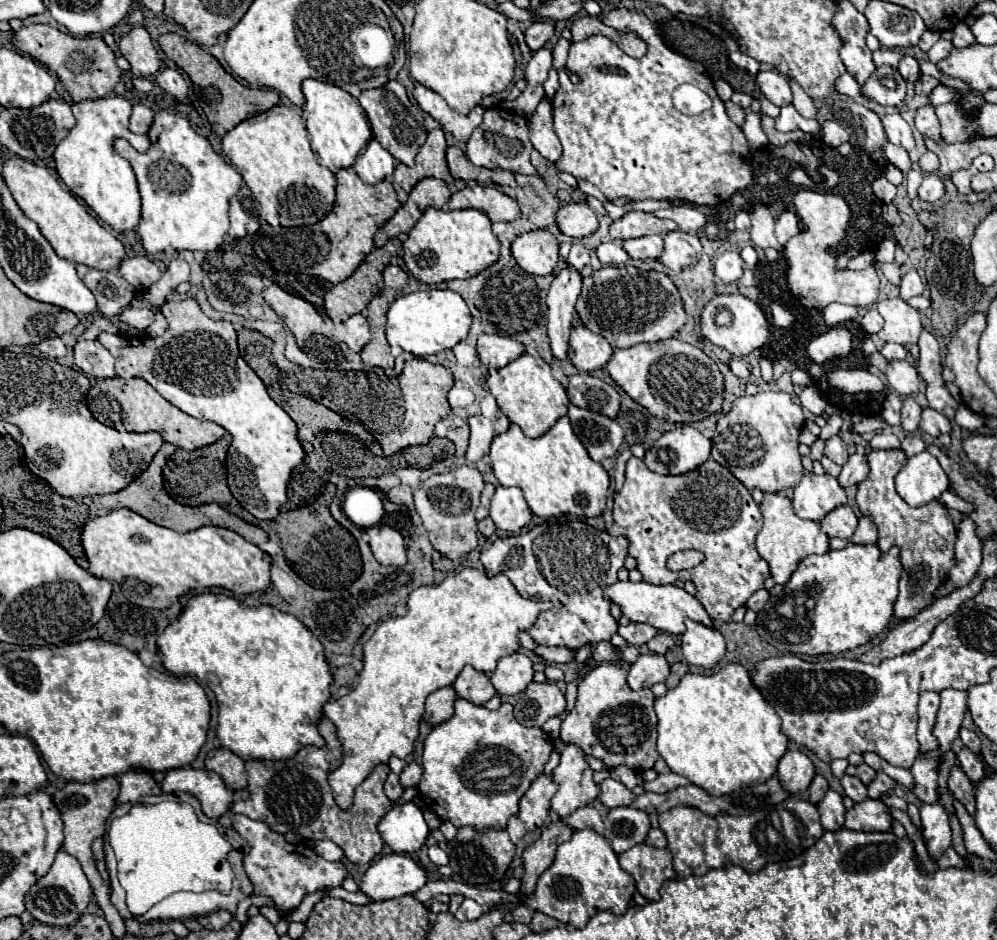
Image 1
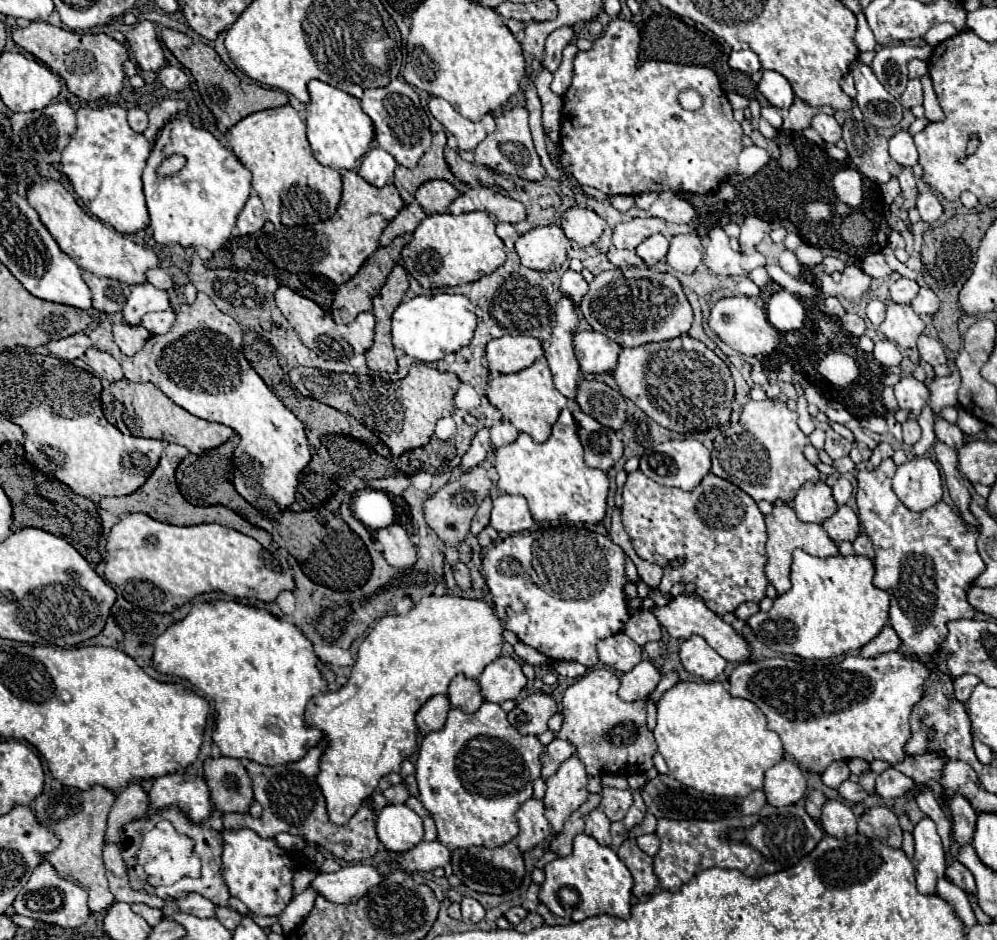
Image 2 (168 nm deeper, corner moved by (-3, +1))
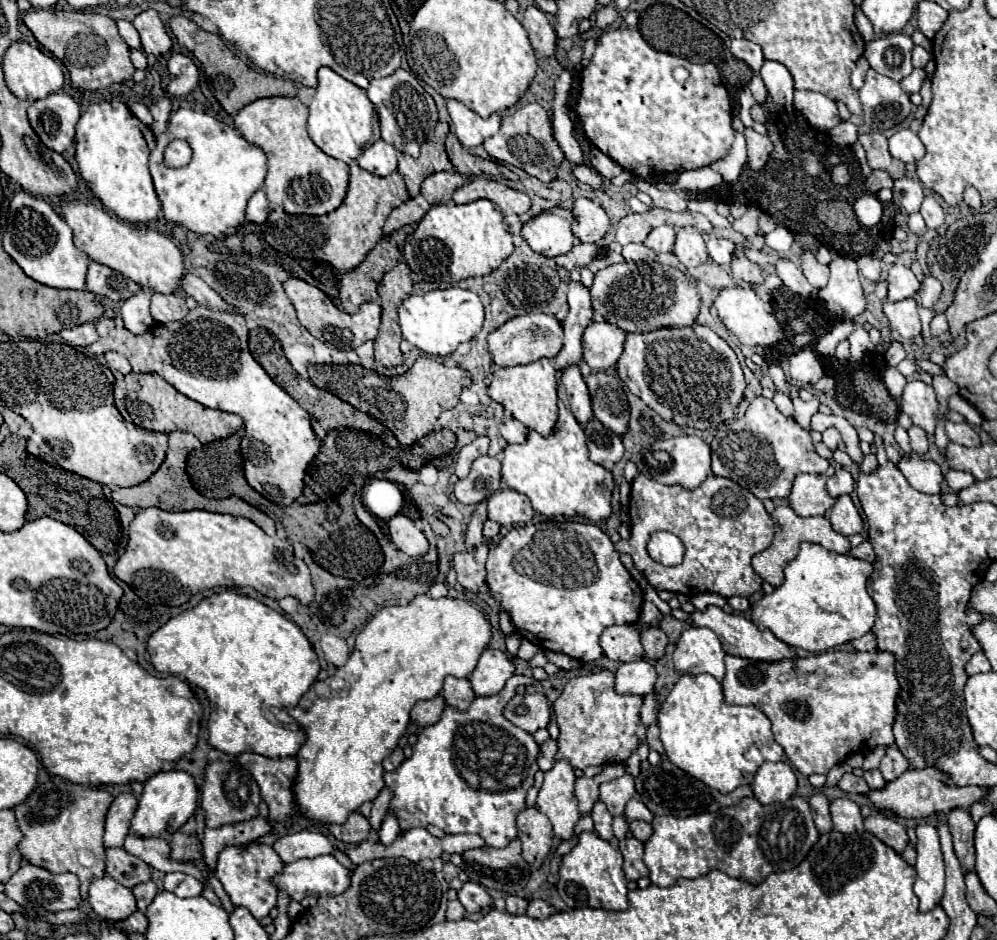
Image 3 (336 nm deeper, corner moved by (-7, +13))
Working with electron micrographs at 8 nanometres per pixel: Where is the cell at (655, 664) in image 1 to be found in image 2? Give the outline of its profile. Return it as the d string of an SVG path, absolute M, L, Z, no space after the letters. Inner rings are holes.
M650 659L640 661L632 671L622 675L622 685L618 689L620 699L624 701L636 701L636 699L646 699L658 685L660 681L660 671L654 667Z

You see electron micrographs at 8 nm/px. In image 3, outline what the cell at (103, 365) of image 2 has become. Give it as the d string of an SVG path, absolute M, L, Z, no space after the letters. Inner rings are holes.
M106 353L104 357L106 357L108 367L112 371L120 371L122 375L128 375L132 371L132 367L130 367L130 363L128 363L128 359L124 355L120 355L120 353Z

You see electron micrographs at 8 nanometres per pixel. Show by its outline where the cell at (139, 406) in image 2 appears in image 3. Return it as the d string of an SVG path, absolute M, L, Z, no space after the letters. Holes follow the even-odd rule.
M128 373L118 377L114 383L114 403L120 413L124 405L124 413L132 419L132 423L136 423L142 429L162 431L162 433L188 431L194 433L204 445L216 439L226 439L236 431L240 431L244 425L240 415L204 407L198 401L192 401L186 395L178 393L168 381L164 381L156 373Z

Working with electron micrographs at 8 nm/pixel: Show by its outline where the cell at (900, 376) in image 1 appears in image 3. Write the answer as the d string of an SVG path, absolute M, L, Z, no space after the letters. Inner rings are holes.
M910 381L904 387L900 409L910 415L916 427L924 429L928 435L934 435L934 429L938 425L938 399L932 385Z

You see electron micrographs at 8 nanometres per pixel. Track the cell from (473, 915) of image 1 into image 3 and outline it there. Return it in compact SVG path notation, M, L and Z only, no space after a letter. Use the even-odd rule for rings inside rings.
M472 881L464 883L464 887L458 891L458 899L468 913L478 913L492 905L492 897L488 895L488 891Z

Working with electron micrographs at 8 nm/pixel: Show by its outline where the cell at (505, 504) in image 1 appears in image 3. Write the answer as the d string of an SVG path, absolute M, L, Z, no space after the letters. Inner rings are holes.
M504 489L494 493L488 499L488 519L496 521L498 525L524 525L530 523L534 517L534 509L528 501L528 497L524 497L518 491L512 489Z

